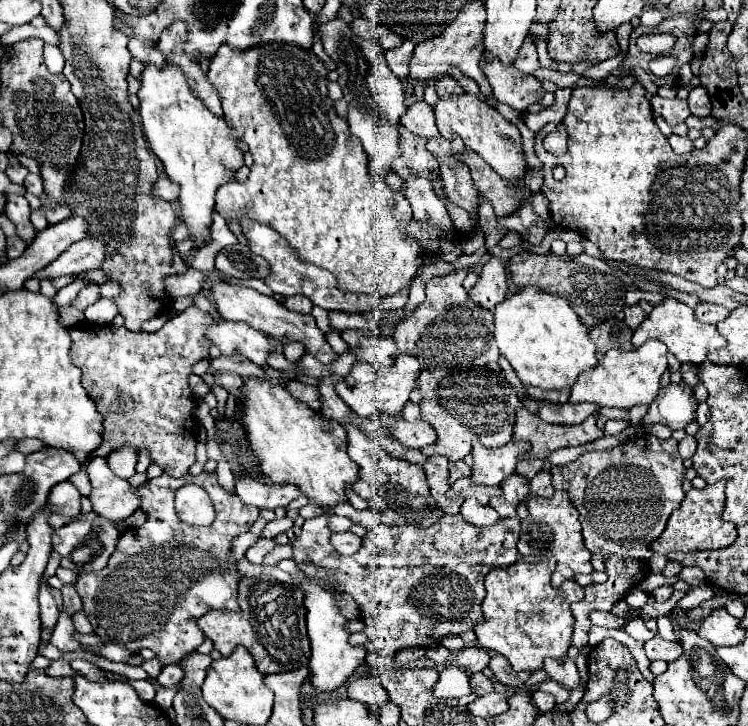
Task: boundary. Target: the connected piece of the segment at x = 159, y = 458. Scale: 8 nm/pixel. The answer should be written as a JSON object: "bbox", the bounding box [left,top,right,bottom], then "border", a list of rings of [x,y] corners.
{"bbox":[69,306,215,478],"border":[[[189,306],[187,310],[175,314],[165,326],[153,334],[145,332],[131,332],[125,326],[97,326],[97,324],[77,324],[69,328],[71,334],[71,362],[81,368],[81,384],[95,400],[99,414],[103,416],[103,440],[111,442],[113,450],[121,448],[123,444],[131,444],[135,450],[141,446],[149,448],[151,462],[163,468],[163,472],[181,478],[187,474],[189,466],[195,462],[195,396],[189,388],[189,374],[193,364],[201,358],[209,356],[209,338],[205,332],[215,324],[215,320],[201,312],[197,306]]]}

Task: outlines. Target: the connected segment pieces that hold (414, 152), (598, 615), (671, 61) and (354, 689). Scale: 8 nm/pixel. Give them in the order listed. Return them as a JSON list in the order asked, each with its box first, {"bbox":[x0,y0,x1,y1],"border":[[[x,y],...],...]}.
[{"bbox":[393,126,439,180],"border":[[[399,126],[397,128],[401,134],[401,156],[395,158],[393,171],[406,180],[411,176],[425,176],[425,178],[435,178],[439,172],[439,164],[435,156],[425,148],[425,138],[411,134],[407,128]]]},{"bbox":[589,610,623,628],"border":[[[593,610],[589,614],[591,622],[597,626],[607,626],[607,628],[623,628],[623,620],[617,618],[613,612],[603,612],[603,610]]]},{"bbox":[650,55,676,77],"border":[[[672,55],[656,57],[650,63],[650,71],[656,76],[665,77],[670,74],[676,65],[676,60]]]},{"bbox":[347,676,389,710],"border":[[[361,676],[359,680],[353,680],[347,686],[347,694],[349,694],[349,698],[363,702],[369,710],[375,710],[389,698],[385,688],[381,688],[381,684],[373,676]]]}]

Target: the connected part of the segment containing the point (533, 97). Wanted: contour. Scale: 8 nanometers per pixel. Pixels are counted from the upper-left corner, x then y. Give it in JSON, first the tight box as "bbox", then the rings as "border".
{"bbox":[481,58,545,110],"border":[[[483,58],[481,70],[491,84],[493,96],[515,110],[525,110],[529,104],[539,102],[545,92],[537,78],[521,74],[513,64],[505,66],[499,58]]]}

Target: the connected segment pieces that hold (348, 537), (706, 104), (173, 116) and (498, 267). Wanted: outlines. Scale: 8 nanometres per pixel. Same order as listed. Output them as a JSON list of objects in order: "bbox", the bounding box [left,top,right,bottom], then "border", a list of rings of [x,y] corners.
[{"bbox":[331,532,361,556],"border":[[[339,532],[339,534],[331,536],[331,544],[339,554],[349,556],[349,554],[355,554],[361,548],[361,538],[353,532]]]},{"bbox":[689,86,711,116],"border":[[[695,86],[691,92],[689,92],[689,108],[691,108],[691,114],[693,116],[709,116],[711,114],[711,100],[709,100],[709,94],[707,94],[707,88],[705,86]]]},{"bbox":[139,62,243,244],"border":[[[165,62],[161,68],[155,64],[143,64],[139,76],[139,114],[143,130],[153,154],[163,162],[167,176],[181,186],[181,212],[189,226],[189,238],[197,244],[209,240],[209,226],[213,220],[215,192],[221,184],[233,180],[233,172],[243,166],[243,152],[239,150],[239,138],[225,116],[215,116],[189,88],[185,74],[177,64]]]},{"bbox":[469,258,507,310],"border":[[[491,258],[481,274],[477,284],[469,290],[469,298],[479,306],[493,310],[507,294],[507,266],[499,258]]]}]

